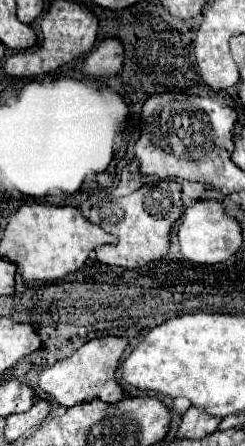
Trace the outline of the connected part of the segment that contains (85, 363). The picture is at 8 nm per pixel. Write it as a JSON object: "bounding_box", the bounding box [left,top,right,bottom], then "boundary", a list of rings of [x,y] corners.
{"bounding_box":[38,335,128,407],"boundary":[[[106,335],[100,339],[92,339],[84,343],[80,349],[76,349],[72,357],[60,359],[56,365],[42,371],[38,387],[46,391],[58,405],[64,407],[74,407],[80,403],[88,403],[92,399],[116,403],[124,397],[124,387],[118,383],[116,371],[126,347],[128,347],[128,339],[120,335]]]}

